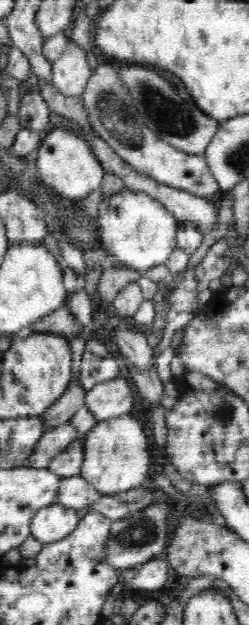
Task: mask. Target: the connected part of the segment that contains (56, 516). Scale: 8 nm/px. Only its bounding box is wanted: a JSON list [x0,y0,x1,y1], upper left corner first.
[31,501,79,545]

